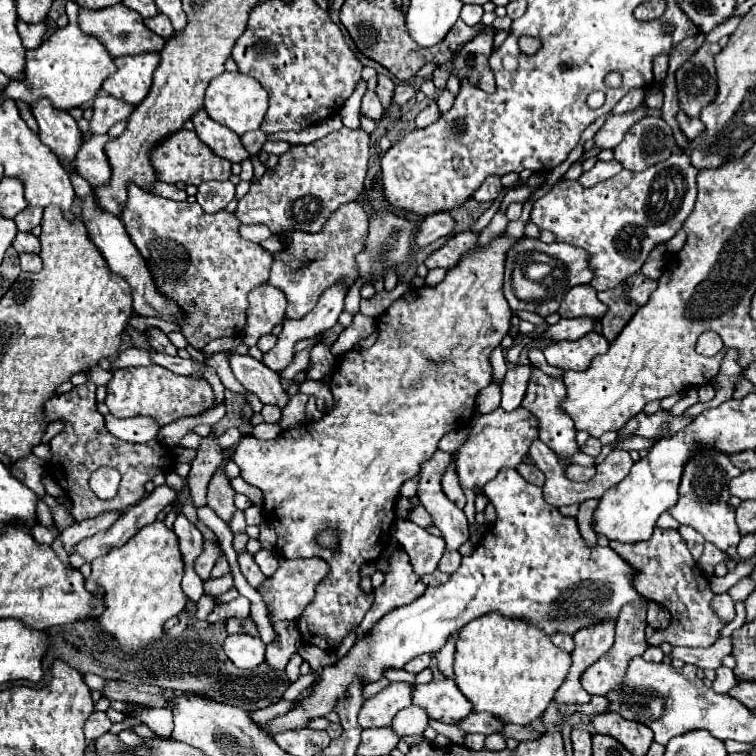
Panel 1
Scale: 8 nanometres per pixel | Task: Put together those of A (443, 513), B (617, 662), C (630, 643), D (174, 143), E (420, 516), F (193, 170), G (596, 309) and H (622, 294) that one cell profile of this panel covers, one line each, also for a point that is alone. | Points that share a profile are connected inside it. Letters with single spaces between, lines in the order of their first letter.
A
B C
D F
E
G
H

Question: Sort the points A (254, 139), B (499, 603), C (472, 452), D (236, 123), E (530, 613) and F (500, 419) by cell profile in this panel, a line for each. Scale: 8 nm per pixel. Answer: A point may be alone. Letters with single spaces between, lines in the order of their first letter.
A
B E
C F
D

